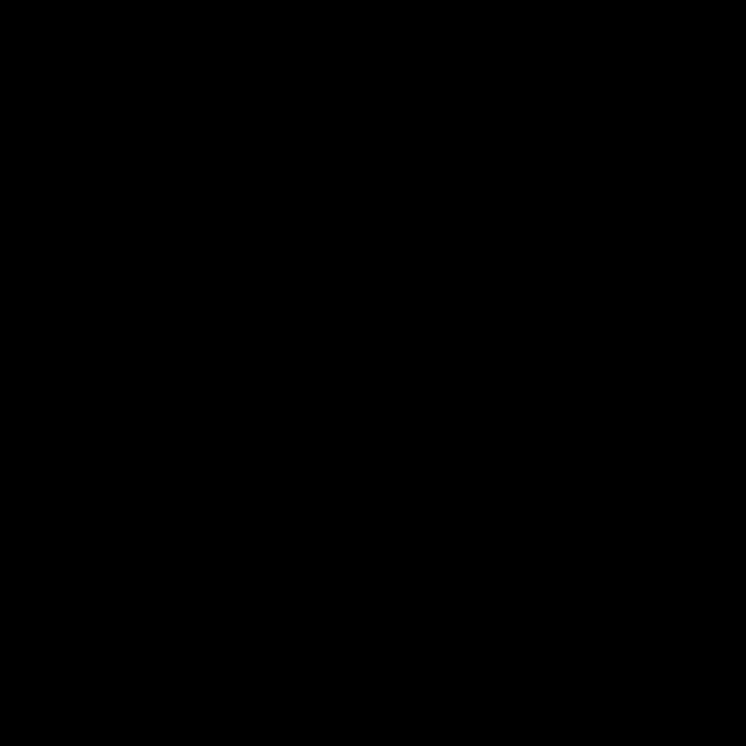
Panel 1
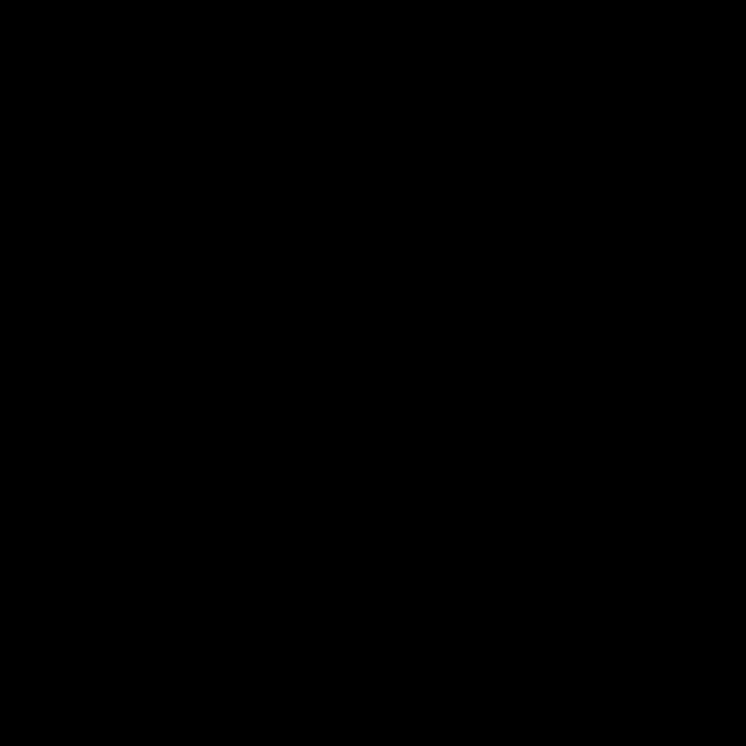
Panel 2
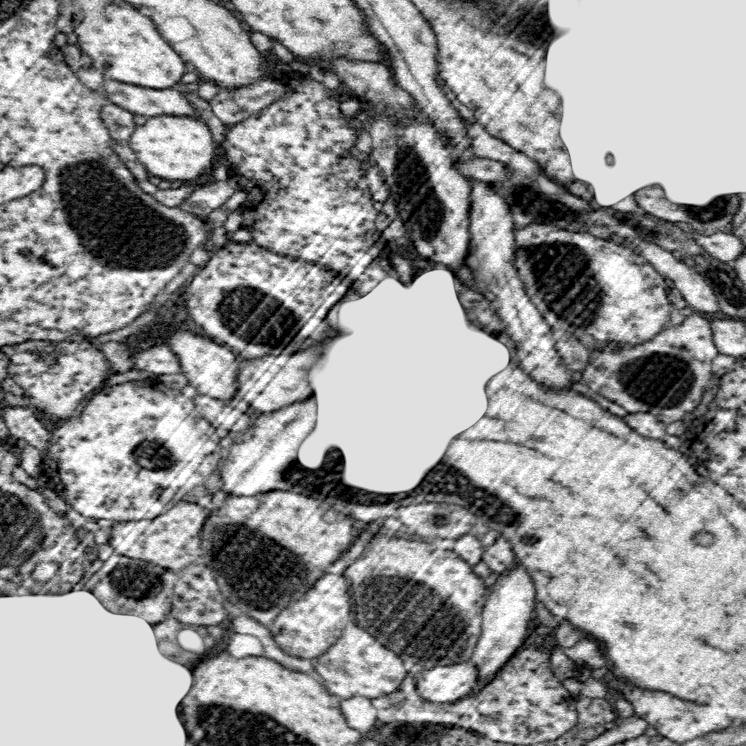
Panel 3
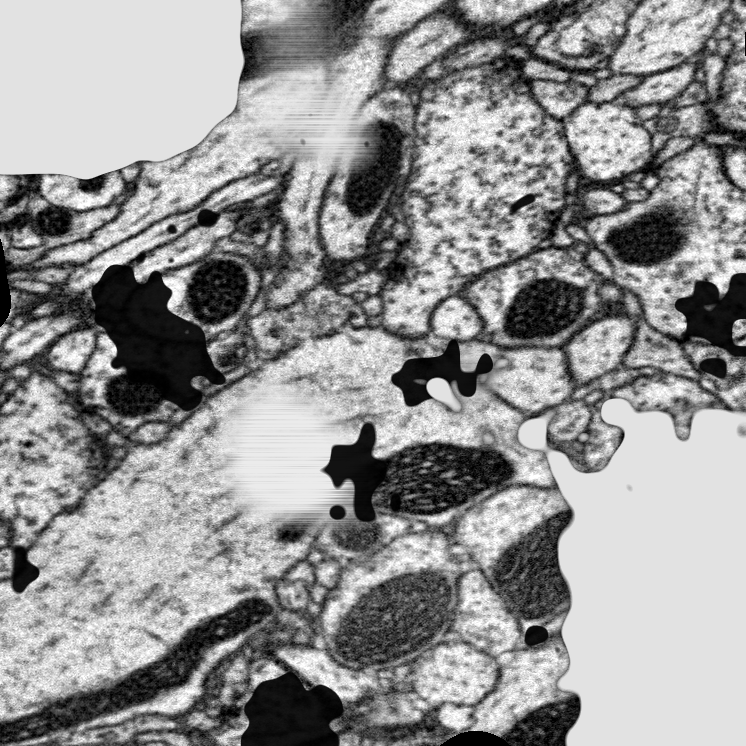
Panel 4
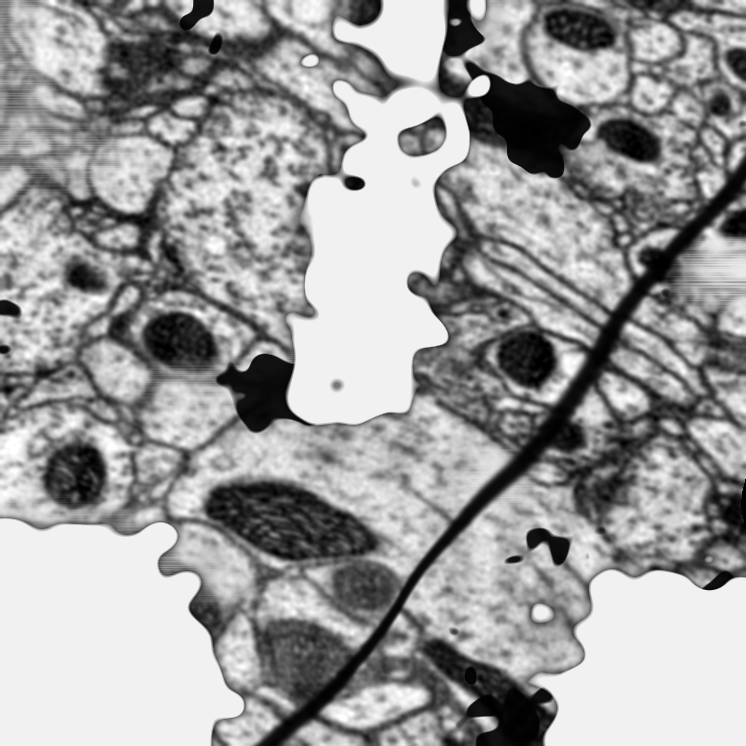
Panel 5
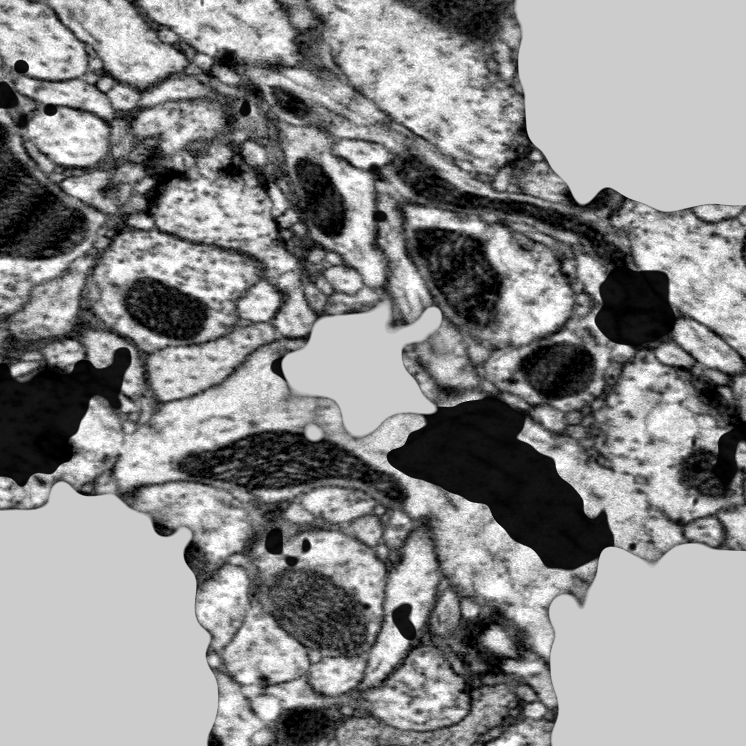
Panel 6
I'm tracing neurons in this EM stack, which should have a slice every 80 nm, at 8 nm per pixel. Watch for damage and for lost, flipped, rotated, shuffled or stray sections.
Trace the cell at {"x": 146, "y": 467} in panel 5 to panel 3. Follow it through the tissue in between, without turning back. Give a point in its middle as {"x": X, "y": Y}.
{"x": 221, "y": 417}

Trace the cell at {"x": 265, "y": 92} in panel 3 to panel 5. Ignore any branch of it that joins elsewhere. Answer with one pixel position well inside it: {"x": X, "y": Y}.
{"x": 174, "y": 131}

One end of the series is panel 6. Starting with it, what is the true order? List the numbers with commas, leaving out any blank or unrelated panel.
6, 3, 4, 5

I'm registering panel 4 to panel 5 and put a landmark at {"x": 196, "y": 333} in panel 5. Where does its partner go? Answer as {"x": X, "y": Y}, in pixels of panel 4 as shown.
{"x": 533, "y": 294}

